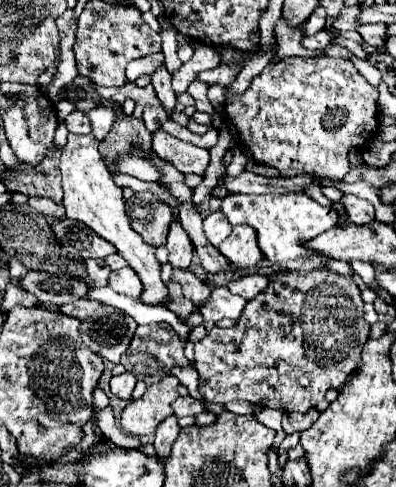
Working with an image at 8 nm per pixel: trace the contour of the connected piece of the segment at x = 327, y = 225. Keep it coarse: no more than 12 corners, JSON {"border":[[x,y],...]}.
{"border":[[228,193],[222,213],[250,225],[272,263],[314,257],[302,247],[338,227],[306,193]]}

